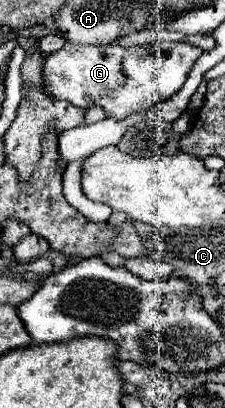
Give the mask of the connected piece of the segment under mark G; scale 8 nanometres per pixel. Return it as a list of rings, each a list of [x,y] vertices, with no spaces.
[[[160,41],[146,47],[66,43],[44,59],[42,93],[50,99],[70,101],[80,109],[98,105],[106,117],[122,121],[178,93],[200,51],[188,43],[174,41]]]

